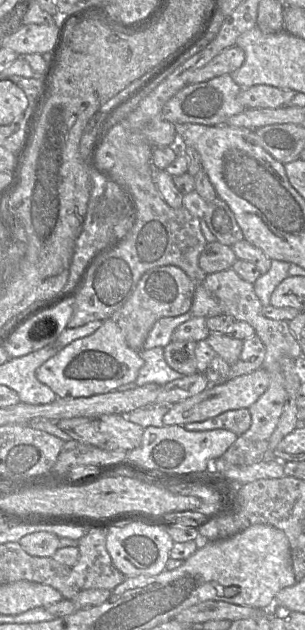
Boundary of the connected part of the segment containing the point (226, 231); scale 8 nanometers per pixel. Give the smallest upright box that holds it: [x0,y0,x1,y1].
[203,197,244,247]

